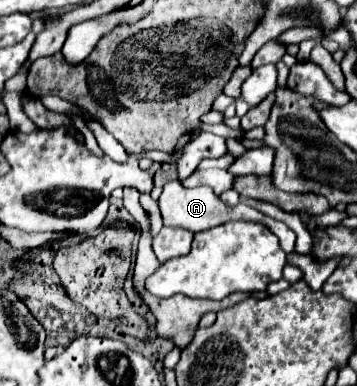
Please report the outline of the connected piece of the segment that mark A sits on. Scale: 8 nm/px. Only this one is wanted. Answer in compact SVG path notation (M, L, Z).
M172 180L164 186L164 192L160 196L160 212L162 212L162 222L164 226L180 226L180 228L186 228L186 230L192 230L192 232L200 232L200 230L208 230L212 226L218 226L218 224L224 224L228 220L254 220L254 222L264 222L280 240L280 246L284 248L284 252L292 252L294 250L294 240L296 240L296 234L284 224L284 222L278 222L254 208L250 208L248 204L240 202L238 206L230 208L226 206L214 192L212 188L208 186L196 186L196 188L184 188L182 180Z

